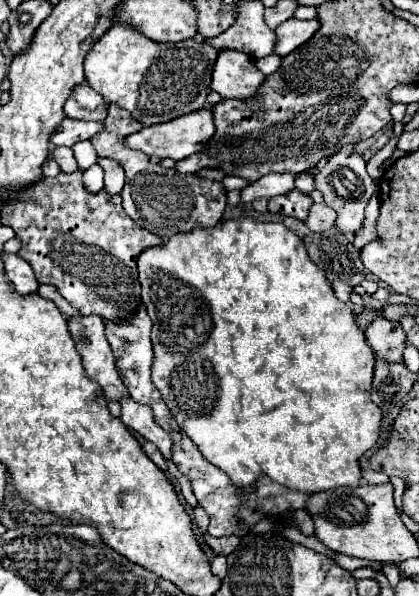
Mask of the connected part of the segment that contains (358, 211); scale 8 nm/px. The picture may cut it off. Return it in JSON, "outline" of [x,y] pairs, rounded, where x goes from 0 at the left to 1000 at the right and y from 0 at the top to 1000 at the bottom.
{"outline":[[[831,245],[807,252],[783,268],[783,275],[759,289],[754,315],[773,326],[773,339],[807,356],[802,383],[811,383],[821,389],[854,389],[864,379],[864,369],[869,369],[869,349],[874,349],[883,329],[897,322],[897,309],[874,289],[874,268],[864,265],[864,258],[845,255]]]}

